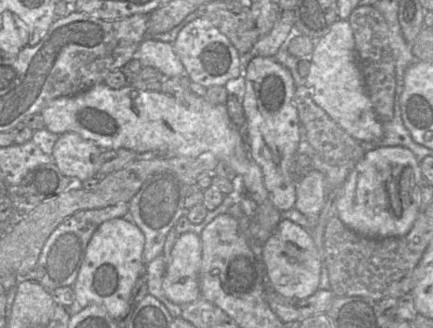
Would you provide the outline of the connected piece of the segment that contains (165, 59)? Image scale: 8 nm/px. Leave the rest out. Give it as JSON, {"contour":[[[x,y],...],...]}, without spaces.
{"contour":[[[144,38],[133,55],[142,67],[153,67],[165,77],[181,77],[186,72],[171,43]]]}

